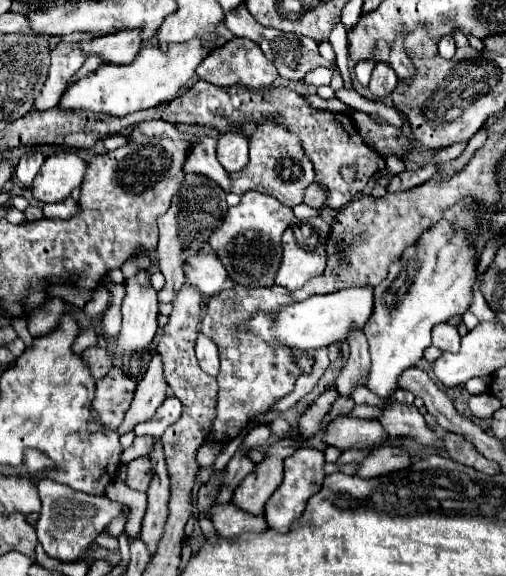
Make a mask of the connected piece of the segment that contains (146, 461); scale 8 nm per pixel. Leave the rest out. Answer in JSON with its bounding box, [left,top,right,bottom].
[126,456,152,492]

